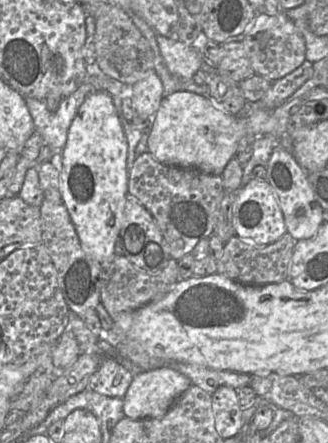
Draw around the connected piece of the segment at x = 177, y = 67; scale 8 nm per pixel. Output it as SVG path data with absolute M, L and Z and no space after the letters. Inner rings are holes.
M165 36L156 37L159 50L169 72L183 80L193 80L203 62L201 52L194 46Z

